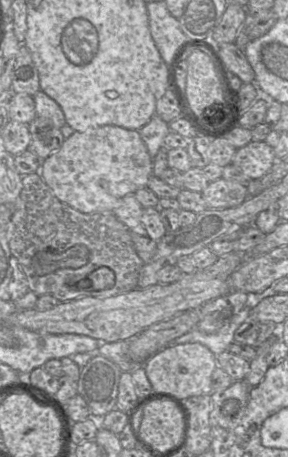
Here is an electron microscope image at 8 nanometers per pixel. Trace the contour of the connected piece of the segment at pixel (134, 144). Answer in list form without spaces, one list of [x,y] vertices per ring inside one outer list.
[[[104,126],[74,132],[61,147],[43,160],[38,170],[54,196],[85,213],[113,213],[121,200],[147,187],[152,175],[152,161],[138,130]]]

